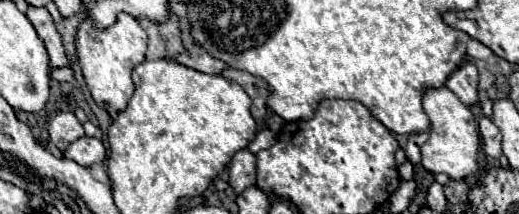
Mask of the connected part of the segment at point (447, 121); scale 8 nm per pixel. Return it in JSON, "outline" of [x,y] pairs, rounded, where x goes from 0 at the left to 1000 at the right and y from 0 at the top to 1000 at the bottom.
{"outline":[[[861,407],[827,416],[815,444],[815,509],[830,556],[827,659],[811,687],[811,771],[827,808],[857,808],[865,836],[896,836],[923,790],[923,593],[904,500],[896,500]]]}

